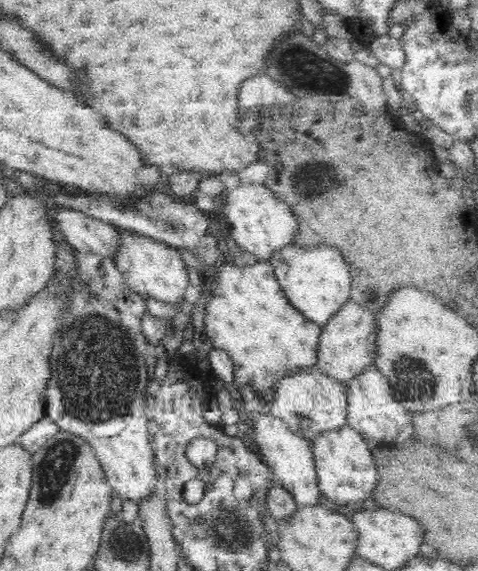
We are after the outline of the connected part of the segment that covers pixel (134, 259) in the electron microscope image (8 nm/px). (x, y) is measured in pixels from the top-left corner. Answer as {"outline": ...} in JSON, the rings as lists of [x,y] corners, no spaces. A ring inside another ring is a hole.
{"outline":[[[122,230],[121,253],[114,260],[125,275],[127,285],[144,299],[153,298],[171,306],[181,306],[186,303],[183,296],[189,288],[189,272],[179,249],[151,237]]]}

